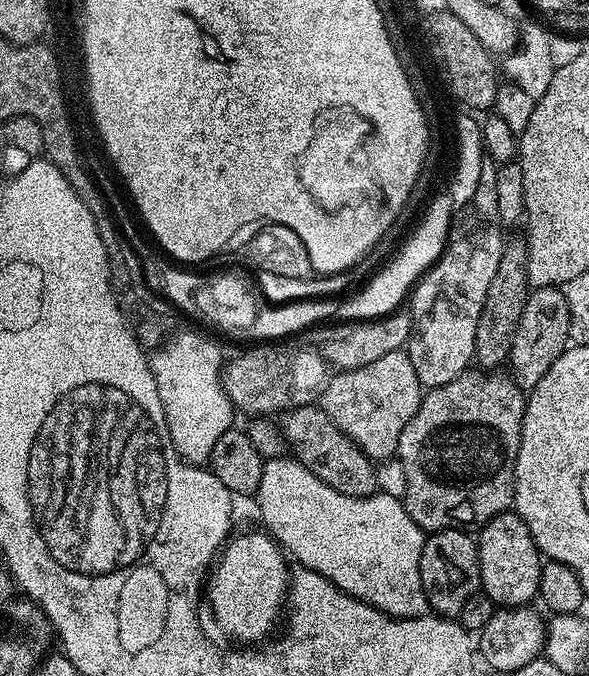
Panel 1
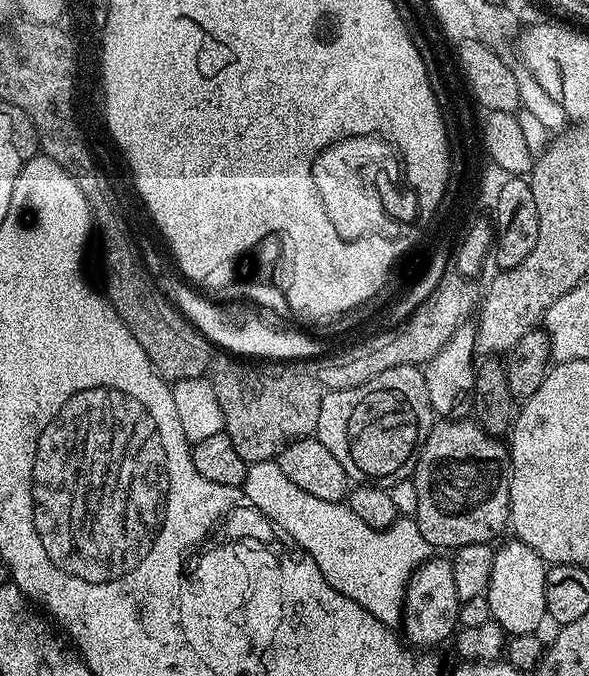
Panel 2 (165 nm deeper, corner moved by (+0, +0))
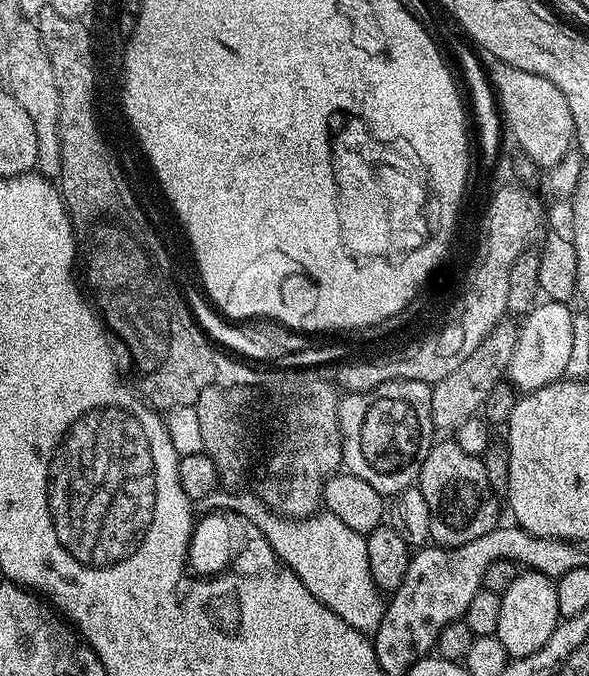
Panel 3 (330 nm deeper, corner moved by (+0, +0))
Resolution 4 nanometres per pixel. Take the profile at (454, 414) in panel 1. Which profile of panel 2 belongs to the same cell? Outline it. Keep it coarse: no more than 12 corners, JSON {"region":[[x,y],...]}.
{"region":[[475,419],[433,423],[414,473],[436,550],[499,541],[509,445]]}

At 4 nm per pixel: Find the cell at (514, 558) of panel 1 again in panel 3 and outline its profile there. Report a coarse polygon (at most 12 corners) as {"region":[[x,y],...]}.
{"region":[[521,571],[500,593],[510,658],[542,650],[562,619],[553,577]]}

